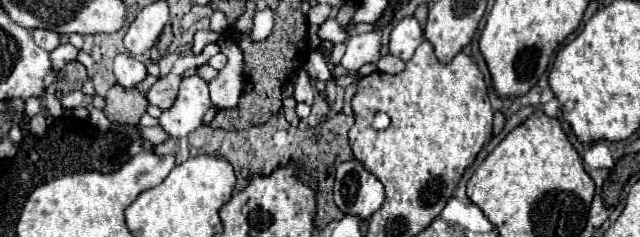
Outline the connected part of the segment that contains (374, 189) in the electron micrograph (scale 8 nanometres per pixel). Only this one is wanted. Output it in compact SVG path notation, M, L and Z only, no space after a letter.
M345 161L335 173L335 205L341 213L369 219L385 201L381 181L363 169L359 161Z

